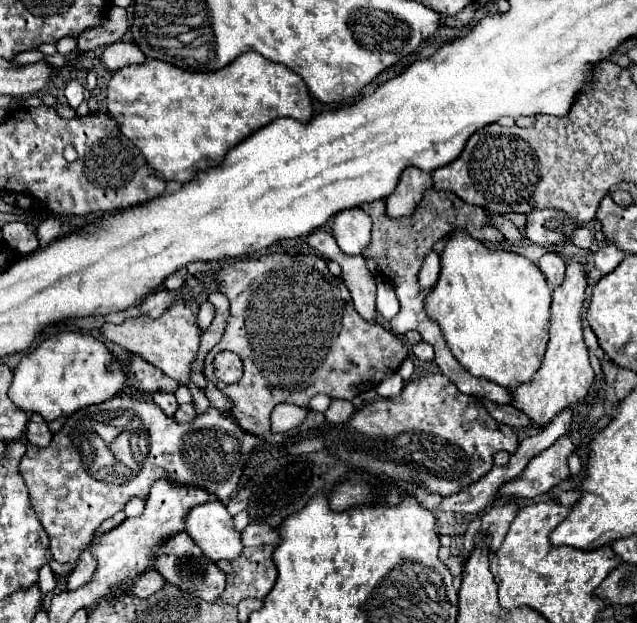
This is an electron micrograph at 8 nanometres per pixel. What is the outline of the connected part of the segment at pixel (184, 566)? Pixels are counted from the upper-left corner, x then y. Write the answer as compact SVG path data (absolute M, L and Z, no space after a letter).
M178 533L176 537L168 539L160 547L160 553L158 553L154 565L164 575L164 579L168 583L180 587L186 593L194 593L200 599L216 601L224 593L224 589L226 589L226 575L224 575L224 571L218 569L216 561L204 557L204 553L196 547L196 543L192 543L188 533Z

